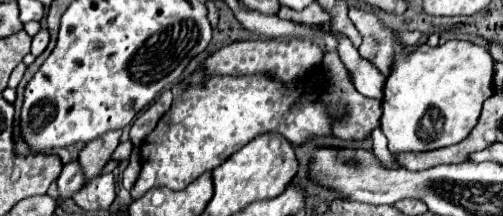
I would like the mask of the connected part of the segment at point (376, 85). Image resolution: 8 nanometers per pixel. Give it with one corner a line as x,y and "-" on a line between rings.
338,38
338,56
344,62
344,66
354,74
354,84
360,90
362,96
368,98
382,98
384,88
384,76
364,58
360,58
358,50
352,46
348,38

